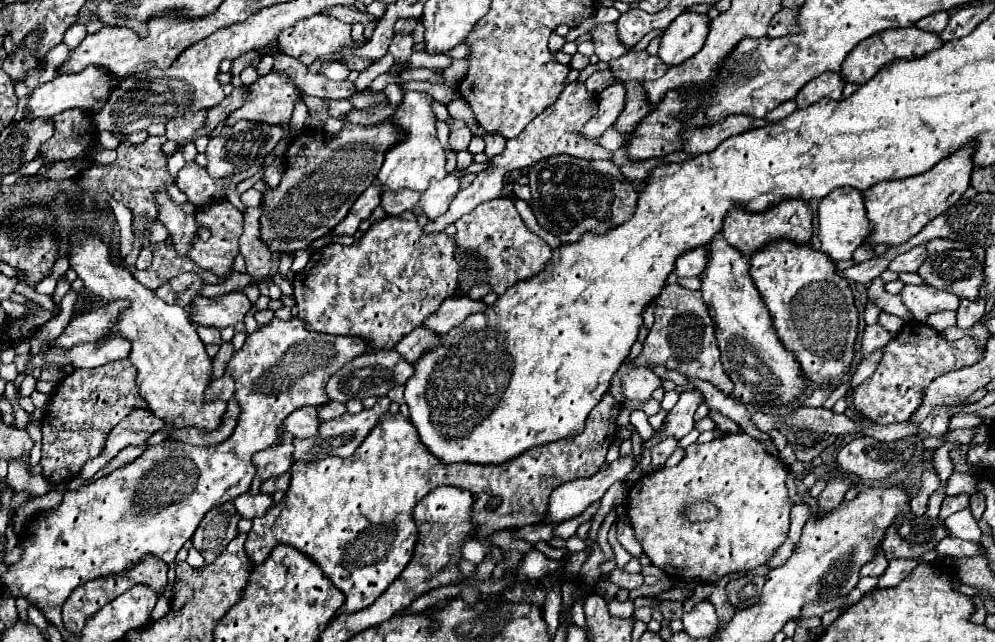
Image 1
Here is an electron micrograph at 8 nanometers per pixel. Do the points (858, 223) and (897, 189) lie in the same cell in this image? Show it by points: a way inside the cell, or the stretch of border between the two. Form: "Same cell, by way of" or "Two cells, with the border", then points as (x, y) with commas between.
Two cells, with the border (863, 193), (866, 215), (872, 226), (871, 235), (867, 238), (866, 243)

